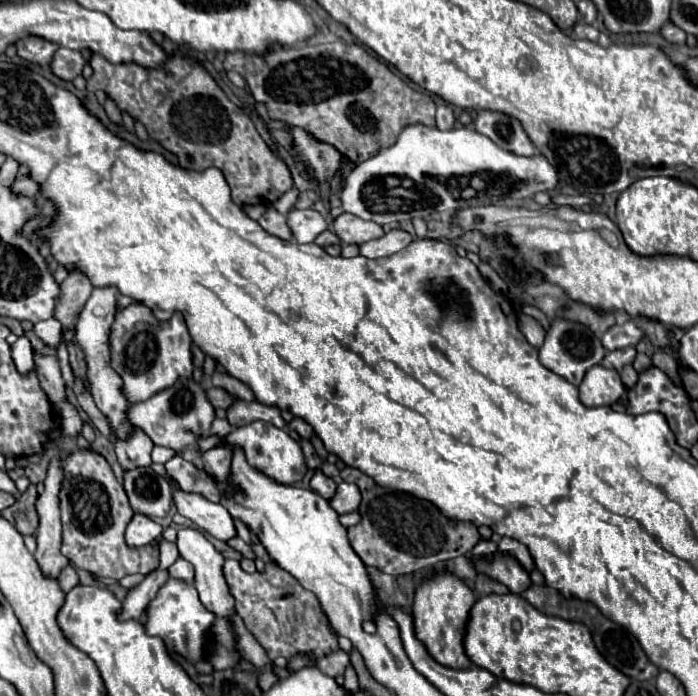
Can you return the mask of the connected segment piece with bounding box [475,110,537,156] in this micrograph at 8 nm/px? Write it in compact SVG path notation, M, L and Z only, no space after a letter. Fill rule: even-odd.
M479 110L479 116L475 120L475 130L489 136L491 140L495 140L495 144L499 144L503 150L509 150L509 152L515 152L521 156L537 154L537 148L529 140L521 122L507 114Z

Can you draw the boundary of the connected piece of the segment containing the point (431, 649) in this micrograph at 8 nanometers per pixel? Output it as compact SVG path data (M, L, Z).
M437 574L429 580L425 580L415 590L415 602L413 602L413 616L415 616L415 632L417 638L425 644L427 652L443 666L449 668L469 668L471 660L465 654L465 630L469 622L469 614L473 604L477 602L477 596L473 590L457 576L453 574Z

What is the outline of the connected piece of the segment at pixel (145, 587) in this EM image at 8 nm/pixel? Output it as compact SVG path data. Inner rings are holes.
M155 570L143 578L141 584L131 588L123 600L123 606L119 610L119 620L139 620L147 608L147 604L155 598L157 590L167 580L167 570Z

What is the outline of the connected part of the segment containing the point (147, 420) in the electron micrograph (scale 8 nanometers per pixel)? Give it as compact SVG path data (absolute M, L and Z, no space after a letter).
M193 378L177 380L173 388L167 388L151 400L139 402L135 408L131 408L131 422L141 428L155 444L169 446L175 452L181 452L189 444L197 440L201 434L209 434L211 422L215 420L215 408L211 406L205 386L201 382L195 382Z

